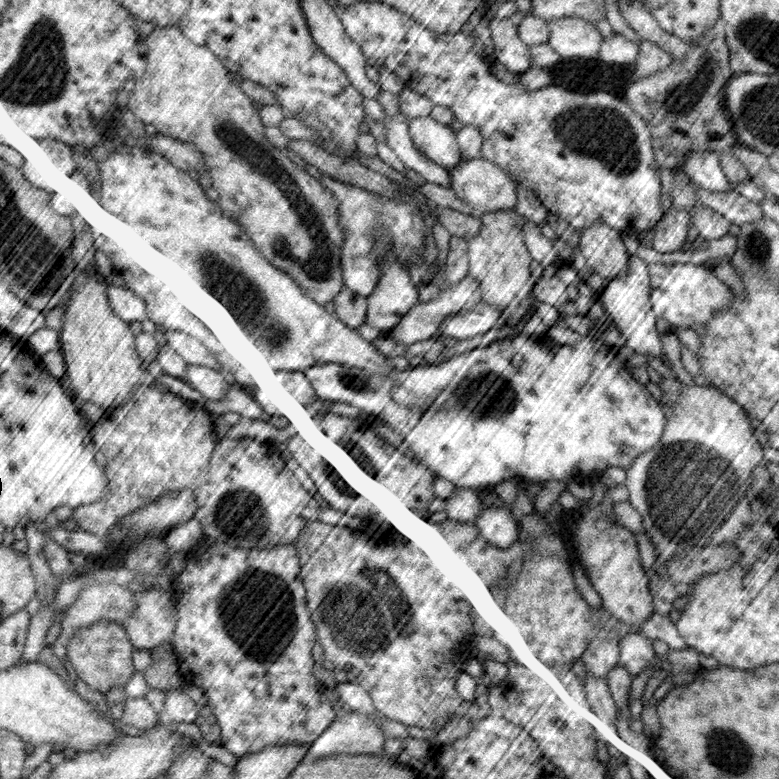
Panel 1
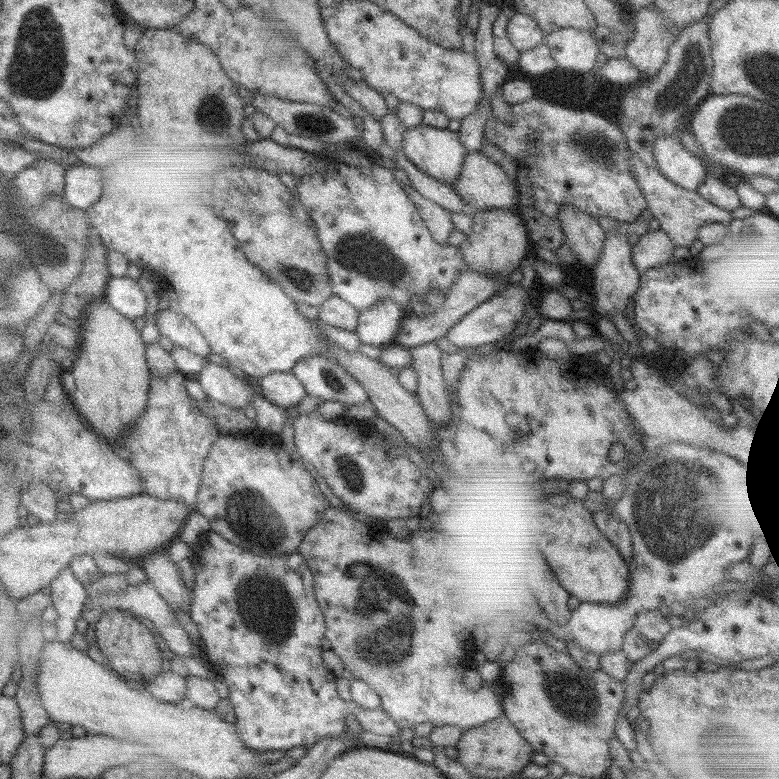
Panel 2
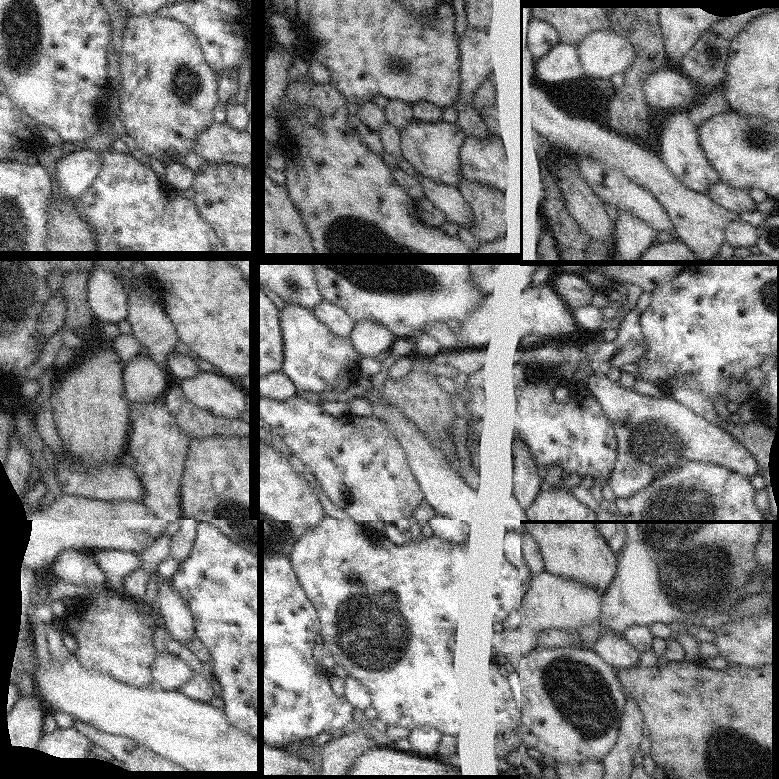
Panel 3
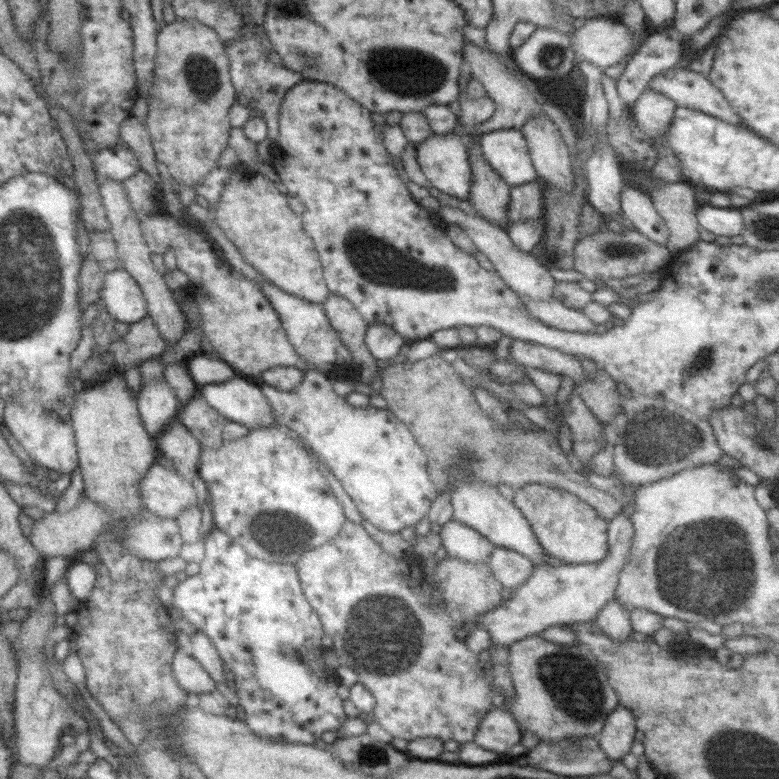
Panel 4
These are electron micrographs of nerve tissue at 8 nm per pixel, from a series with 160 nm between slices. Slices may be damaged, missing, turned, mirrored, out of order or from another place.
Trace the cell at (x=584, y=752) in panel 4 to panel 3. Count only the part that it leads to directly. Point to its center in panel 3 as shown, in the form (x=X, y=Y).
(x=589, y=777)

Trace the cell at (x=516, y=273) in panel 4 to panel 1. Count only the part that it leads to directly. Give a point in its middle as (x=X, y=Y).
(x=397, y=128)

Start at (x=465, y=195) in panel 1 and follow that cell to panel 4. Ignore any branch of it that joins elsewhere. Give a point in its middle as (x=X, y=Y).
(x=506, y=151)

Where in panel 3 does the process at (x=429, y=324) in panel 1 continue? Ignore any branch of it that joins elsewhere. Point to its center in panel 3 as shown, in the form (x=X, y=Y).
(x=489, y=273)

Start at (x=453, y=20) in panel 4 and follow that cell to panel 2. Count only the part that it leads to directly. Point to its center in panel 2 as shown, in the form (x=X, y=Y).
(x=394, y=59)

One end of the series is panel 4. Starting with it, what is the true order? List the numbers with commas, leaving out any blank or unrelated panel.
4, 3, 2, 1

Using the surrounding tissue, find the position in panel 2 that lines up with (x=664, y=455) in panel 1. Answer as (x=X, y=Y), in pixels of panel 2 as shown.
(x=651, y=468)

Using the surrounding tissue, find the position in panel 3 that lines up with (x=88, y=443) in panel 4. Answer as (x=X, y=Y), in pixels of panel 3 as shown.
(x=69, y=444)

